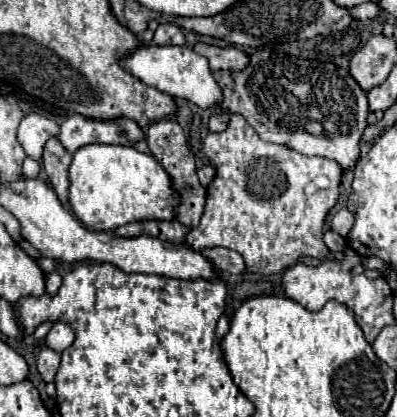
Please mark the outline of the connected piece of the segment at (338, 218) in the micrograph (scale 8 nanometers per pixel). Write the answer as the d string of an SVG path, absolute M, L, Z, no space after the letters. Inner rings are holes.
M343 207L343 209L339 209L339 211L333 215L333 225L331 225L331 229L333 229L337 235L341 235L343 239L349 239L349 229L353 229L353 221L355 221L353 213Z

